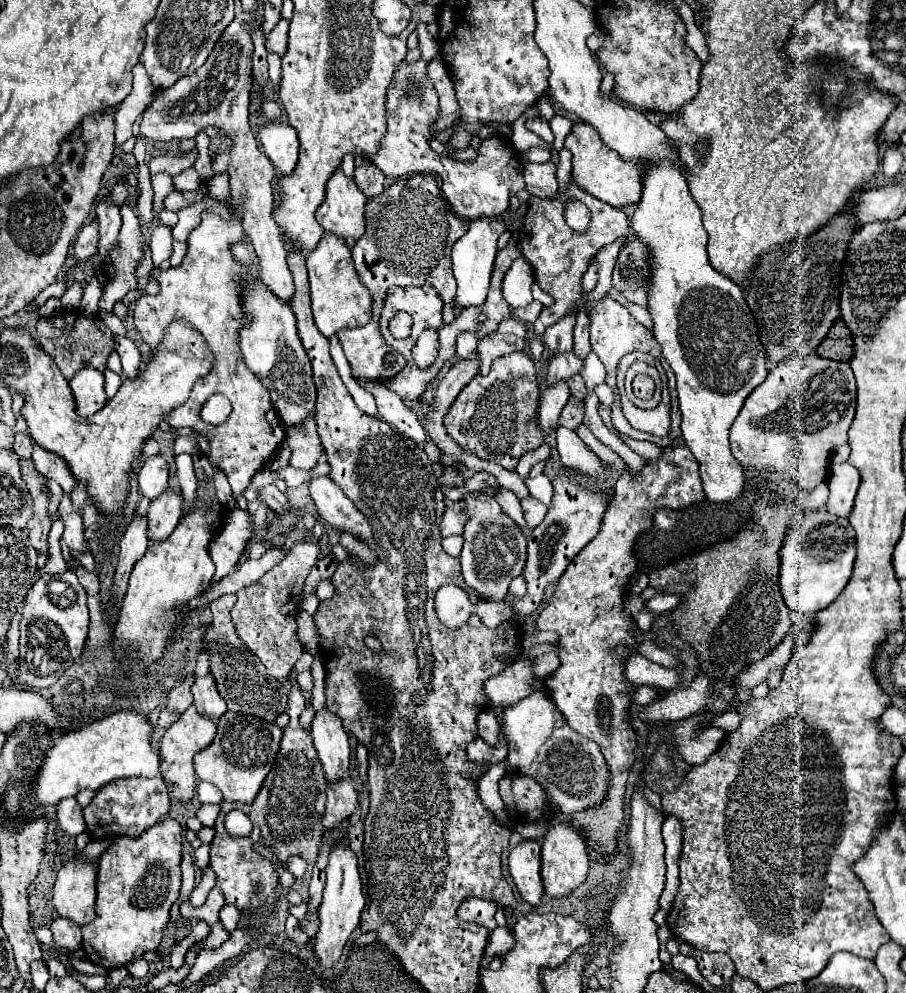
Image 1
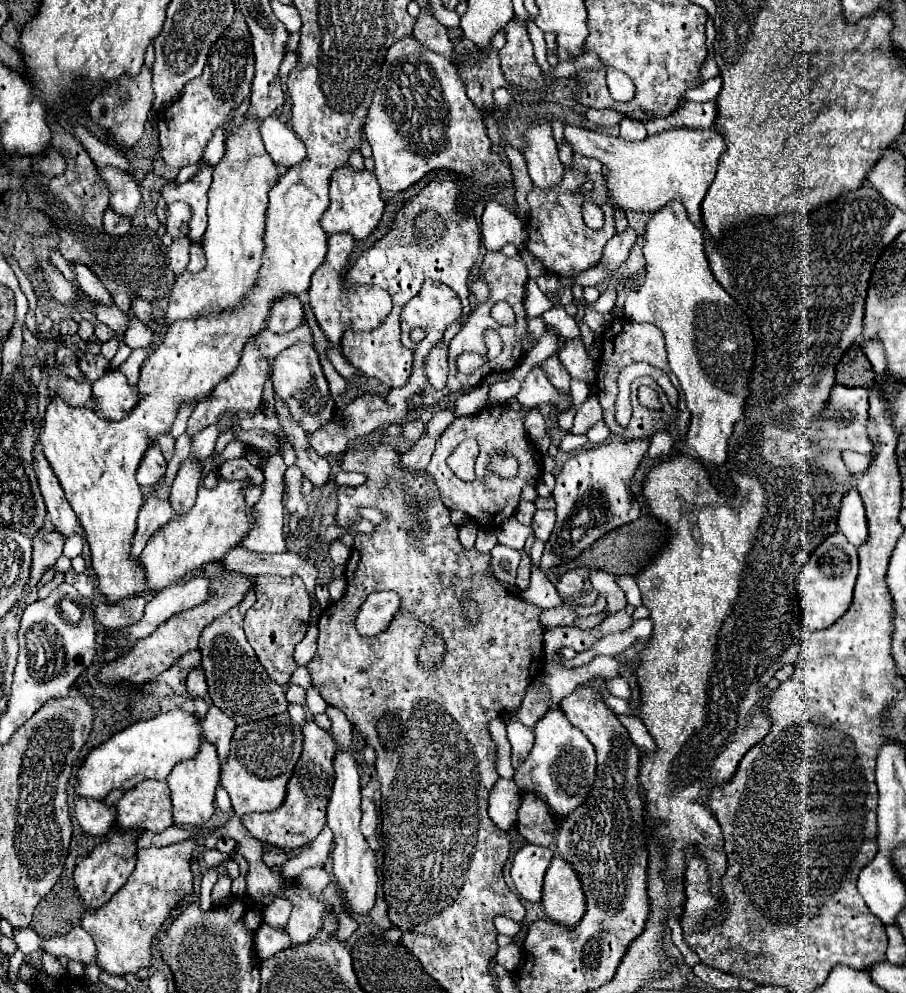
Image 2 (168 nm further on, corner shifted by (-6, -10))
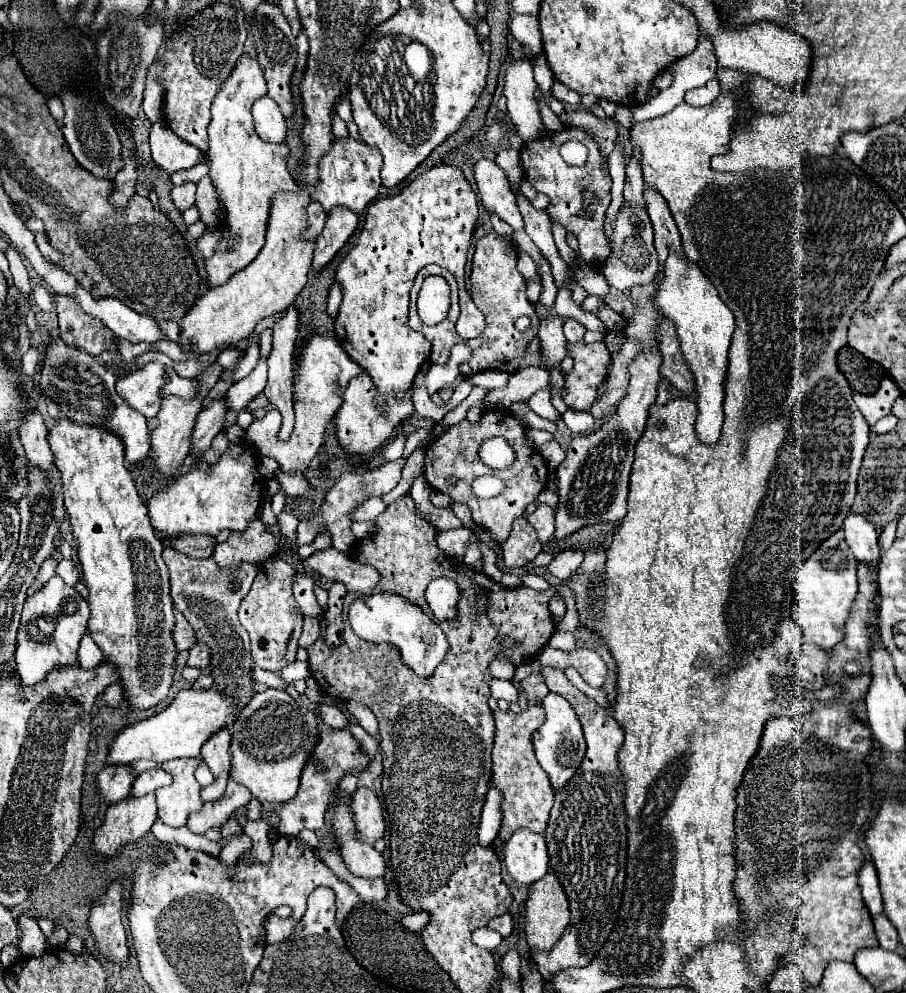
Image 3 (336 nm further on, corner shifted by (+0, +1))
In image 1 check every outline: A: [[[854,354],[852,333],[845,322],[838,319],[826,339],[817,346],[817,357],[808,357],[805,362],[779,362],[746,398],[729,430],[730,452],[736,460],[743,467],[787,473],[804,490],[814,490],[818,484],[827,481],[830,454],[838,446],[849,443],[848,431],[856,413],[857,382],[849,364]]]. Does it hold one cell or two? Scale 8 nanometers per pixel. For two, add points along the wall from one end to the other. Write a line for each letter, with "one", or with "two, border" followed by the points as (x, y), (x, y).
A: two, border (817, 357), (833, 359), (848, 362)

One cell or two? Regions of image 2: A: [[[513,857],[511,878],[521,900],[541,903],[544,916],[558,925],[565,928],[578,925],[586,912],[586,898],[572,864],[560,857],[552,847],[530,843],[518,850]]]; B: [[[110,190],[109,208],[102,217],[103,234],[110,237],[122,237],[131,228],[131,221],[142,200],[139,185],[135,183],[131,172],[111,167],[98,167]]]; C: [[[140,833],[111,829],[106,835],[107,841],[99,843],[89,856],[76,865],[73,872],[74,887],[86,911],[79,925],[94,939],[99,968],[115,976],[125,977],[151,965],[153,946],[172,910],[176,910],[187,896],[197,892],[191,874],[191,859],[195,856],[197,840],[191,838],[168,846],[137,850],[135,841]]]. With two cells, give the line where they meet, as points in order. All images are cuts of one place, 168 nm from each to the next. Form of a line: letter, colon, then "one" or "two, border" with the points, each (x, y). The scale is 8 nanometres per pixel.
A: two, border (555, 851), (545, 869), (542, 880), (541, 902)
B: two, border (109, 206), (121, 218), (131, 220)
C: two, border (137, 850), (134, 857), (134, 867), (122, 885), (105, 904), (86, 912)

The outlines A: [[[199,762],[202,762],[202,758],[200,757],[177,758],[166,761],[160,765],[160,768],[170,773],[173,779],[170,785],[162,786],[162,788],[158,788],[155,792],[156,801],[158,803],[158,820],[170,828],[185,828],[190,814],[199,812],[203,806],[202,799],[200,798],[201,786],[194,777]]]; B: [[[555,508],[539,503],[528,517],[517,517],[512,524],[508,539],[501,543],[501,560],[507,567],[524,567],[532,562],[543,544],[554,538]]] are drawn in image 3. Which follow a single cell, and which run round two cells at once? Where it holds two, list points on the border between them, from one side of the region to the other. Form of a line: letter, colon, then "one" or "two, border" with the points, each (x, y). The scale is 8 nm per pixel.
A: one
B: two, border (526, 517), (527, 522), (535, 530), (537, 537), (543, 543)

